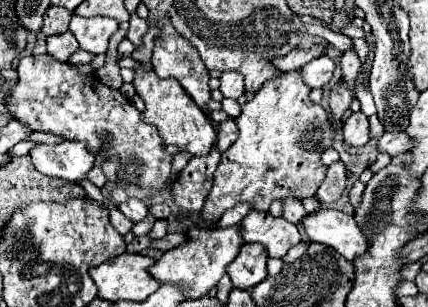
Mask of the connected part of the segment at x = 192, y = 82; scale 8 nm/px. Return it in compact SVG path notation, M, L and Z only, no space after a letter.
M167 19L163 31L155 39L151 63L153 71L161 79L177 79L181 87L195 99L195 103L205 109L205 103L209 101L209 71L201 63L197 49L189 47L189 43L185 43L185 39L173 31Z

